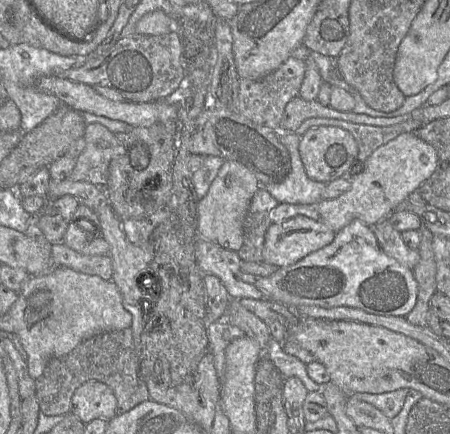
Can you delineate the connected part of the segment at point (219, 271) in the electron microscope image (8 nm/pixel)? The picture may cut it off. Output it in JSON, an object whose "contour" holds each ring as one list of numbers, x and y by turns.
{"contour":[[198,235,196,260,203,274,213,274,221,280,231,299,266,299,258,288,242,280,241,259,237,252,225,249]]}

